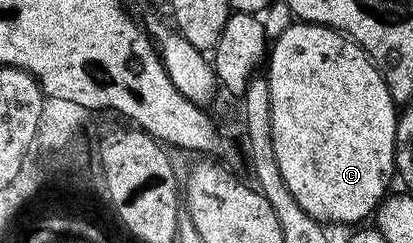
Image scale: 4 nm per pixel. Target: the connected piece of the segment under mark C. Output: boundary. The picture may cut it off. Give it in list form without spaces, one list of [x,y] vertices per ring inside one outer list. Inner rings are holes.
[[[302,21],[292,22],[291,27],[274,40],[266,67],[273,153],[289,193],[300,208],[320,224],[362,224],[359,222],[374,209],[375,202],[386,193],[391,175],[393,179],[396,174],[397,105],[383,75],[375,68],[375,62],[367,56],[367,52],[343,32]]]

